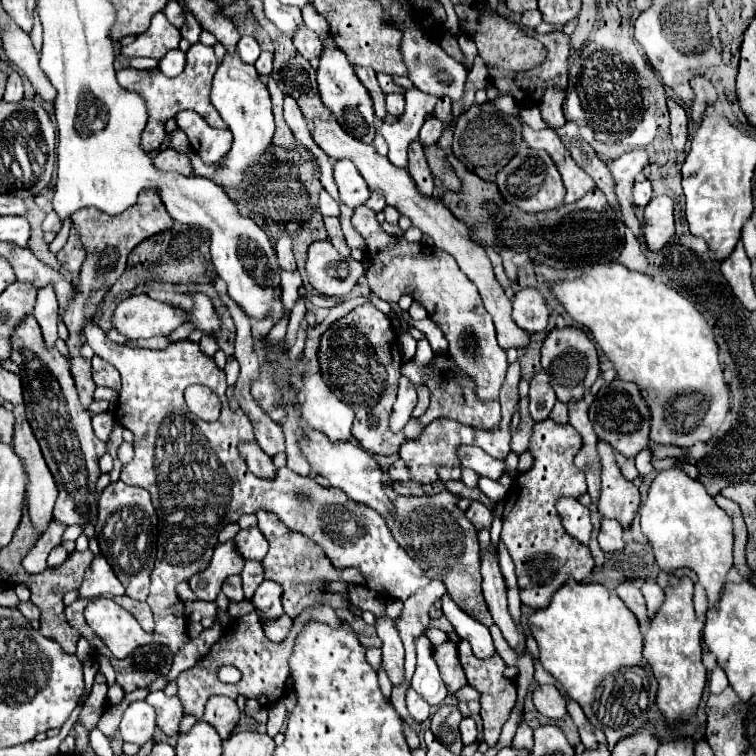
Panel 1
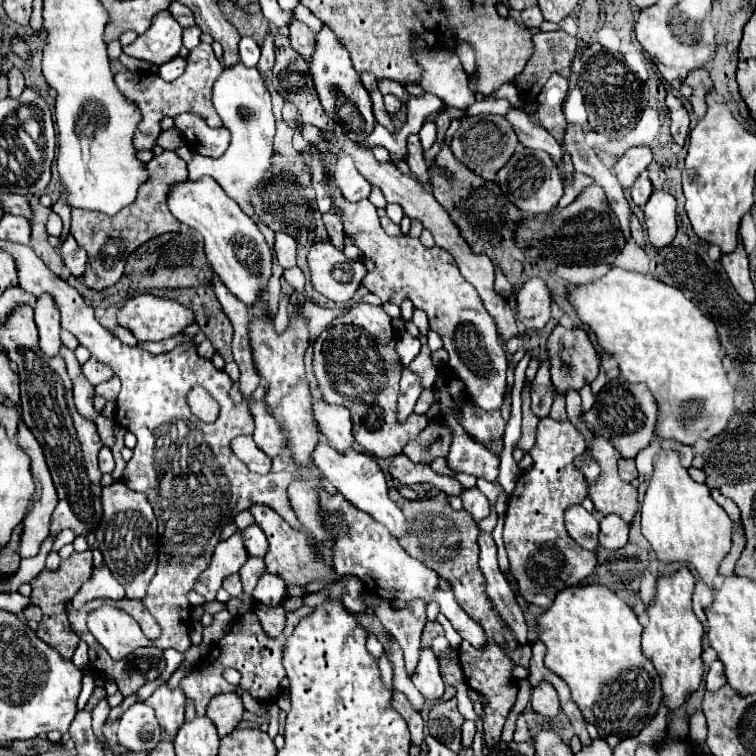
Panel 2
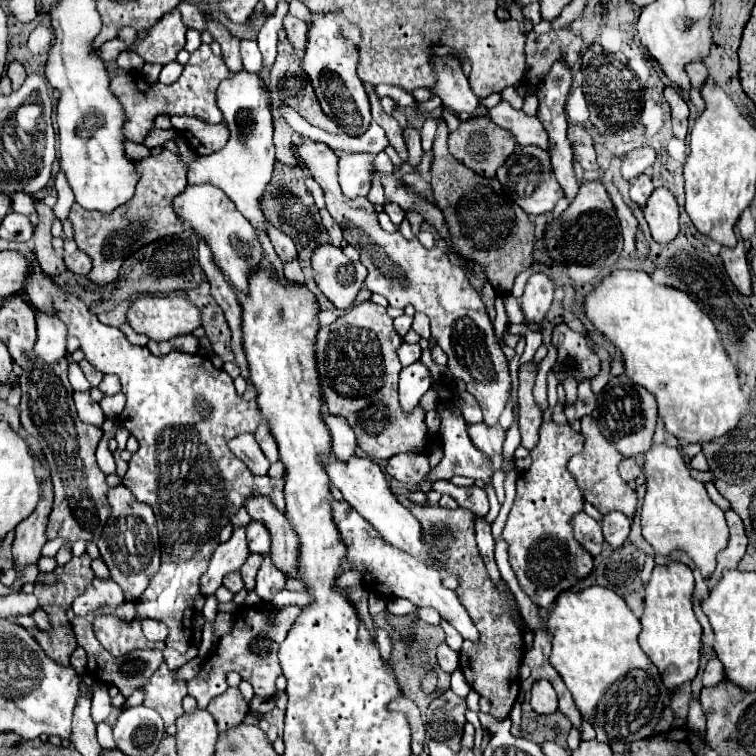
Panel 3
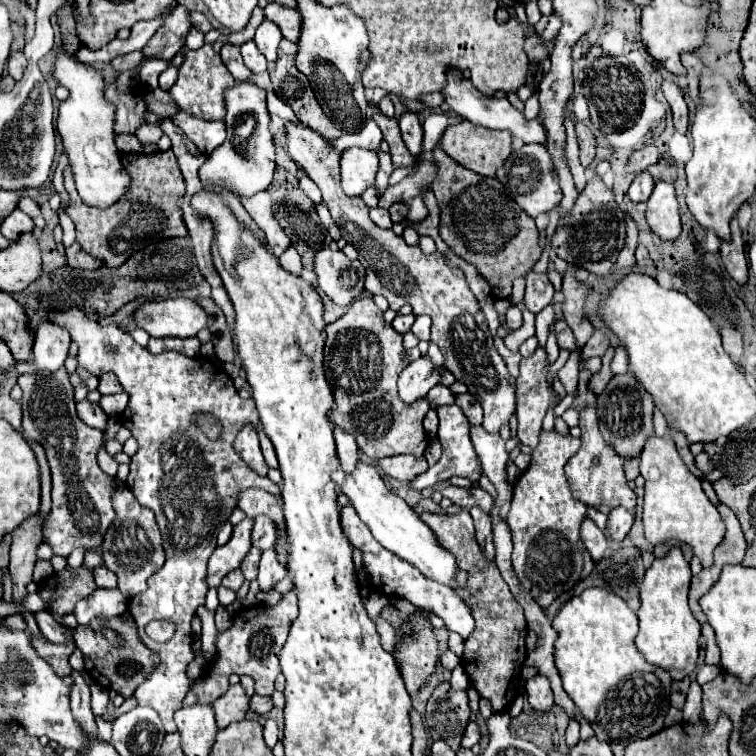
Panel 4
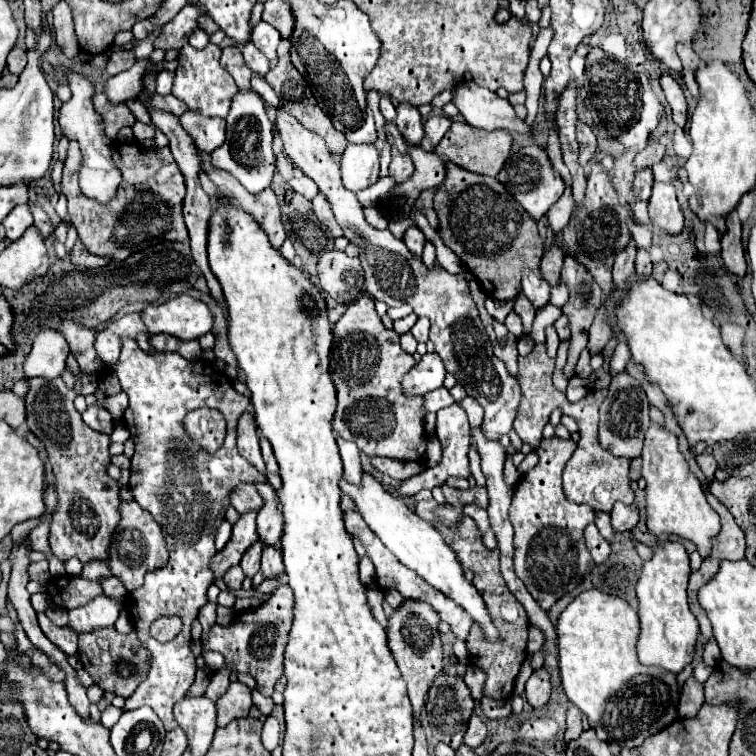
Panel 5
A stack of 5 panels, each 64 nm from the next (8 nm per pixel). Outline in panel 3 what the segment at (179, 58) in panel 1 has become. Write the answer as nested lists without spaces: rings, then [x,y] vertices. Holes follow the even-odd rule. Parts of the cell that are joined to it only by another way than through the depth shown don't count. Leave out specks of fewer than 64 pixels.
[[[172,62],[172,64],[166,64],[160,72],[160,82],[162,84],[172,84],[178,80],[178,76],[182,74],[182,66],[178,62]]]

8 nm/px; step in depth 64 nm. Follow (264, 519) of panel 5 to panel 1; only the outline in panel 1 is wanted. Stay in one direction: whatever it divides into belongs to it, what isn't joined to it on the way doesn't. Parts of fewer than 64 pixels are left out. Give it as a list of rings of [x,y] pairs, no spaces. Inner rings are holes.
[[[258,528],[240,530],[234,540],[236,540],[236,546],[240,548],[240,554],[246,560],[262,560],[268,552],[268,542]]]

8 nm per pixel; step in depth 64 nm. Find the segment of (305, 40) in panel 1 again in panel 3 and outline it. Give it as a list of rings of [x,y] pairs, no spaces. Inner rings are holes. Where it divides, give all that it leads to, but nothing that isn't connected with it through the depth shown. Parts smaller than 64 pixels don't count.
[[[292,14],[284,16],[284,30],[286,30],[286,38],[292,42],[294,48],[304,50],[304,40],[306,40],[306,28],[308,24],[304,20],[298,20]]]

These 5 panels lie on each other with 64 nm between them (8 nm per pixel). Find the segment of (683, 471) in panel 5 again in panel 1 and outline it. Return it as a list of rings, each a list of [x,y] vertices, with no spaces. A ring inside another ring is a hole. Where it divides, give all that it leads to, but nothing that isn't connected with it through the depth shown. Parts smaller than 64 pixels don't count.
[[[678,466],[660,470],[648,490],[646,502],[640,508],[640,520],[642,532],[652,544],[658,566],[662,570],[692,568],[704,586],[708,600],[716,604],[726,582],[726,574],[732,568],[734,536],[732,520],[714,502],[706,488]]]

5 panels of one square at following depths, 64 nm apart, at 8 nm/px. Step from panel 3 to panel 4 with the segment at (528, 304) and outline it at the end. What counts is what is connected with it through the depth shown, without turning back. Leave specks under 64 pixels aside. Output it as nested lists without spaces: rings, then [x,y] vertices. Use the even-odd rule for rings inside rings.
[[[528,272],[526,274],[524,304],[530,312],[538,314],[544,306],[548,306],[552,302],[552,294],[554,294],[554,288],[552,288],[546,274],[538,274],[538,272]]]

